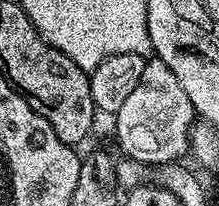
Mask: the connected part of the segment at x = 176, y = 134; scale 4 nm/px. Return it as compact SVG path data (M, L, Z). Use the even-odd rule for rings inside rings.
M147 59L144 75L136 90L128 94L124 106L113 117L121 155L147 166L161 166L181 161L190 151L190 130L196 123L192 98L180 86L180 78L160 59Z

